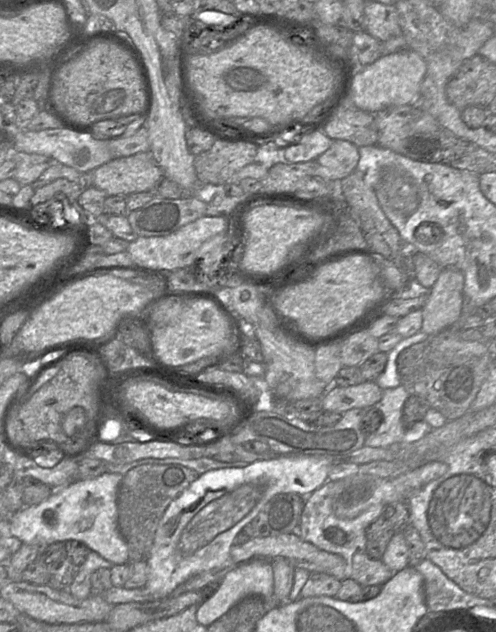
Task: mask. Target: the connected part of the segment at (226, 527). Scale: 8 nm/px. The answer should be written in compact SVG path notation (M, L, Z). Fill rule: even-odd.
M364 445L347 456L280 456L270 460L257 460L243 468L221 468L200 475L170 503L158 524L154 542L146 560L148 578L144 588L149 593L149 601L169 597L180 584L190 577L224 563L229 556L234 539L275 495L294 493L309 496L328 480L329 470L335 462L347 461L365 465L377 461L391 462L395 459L395 453L388 448Z

